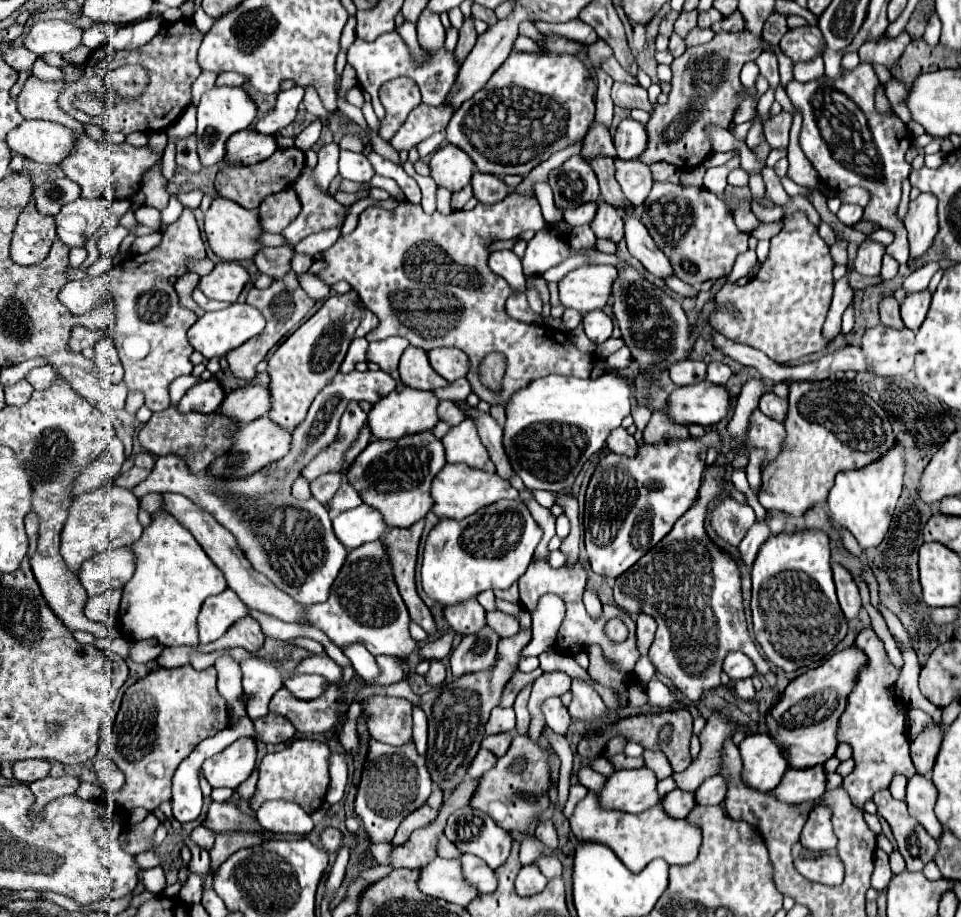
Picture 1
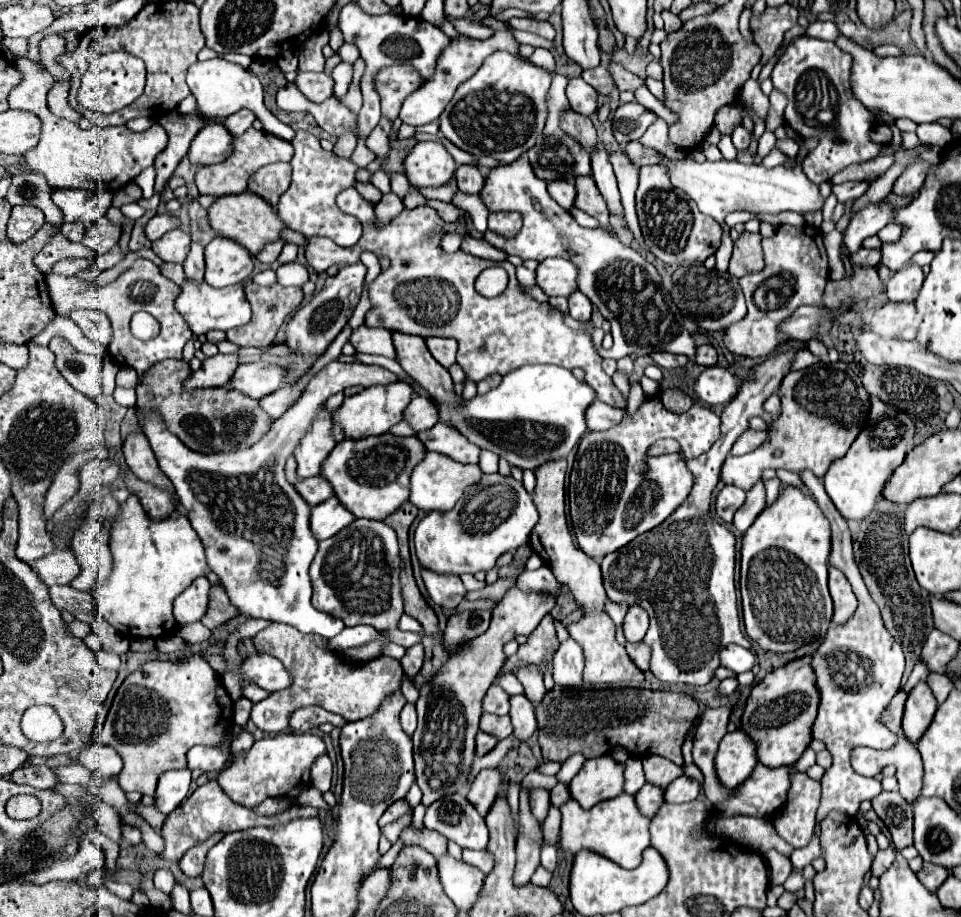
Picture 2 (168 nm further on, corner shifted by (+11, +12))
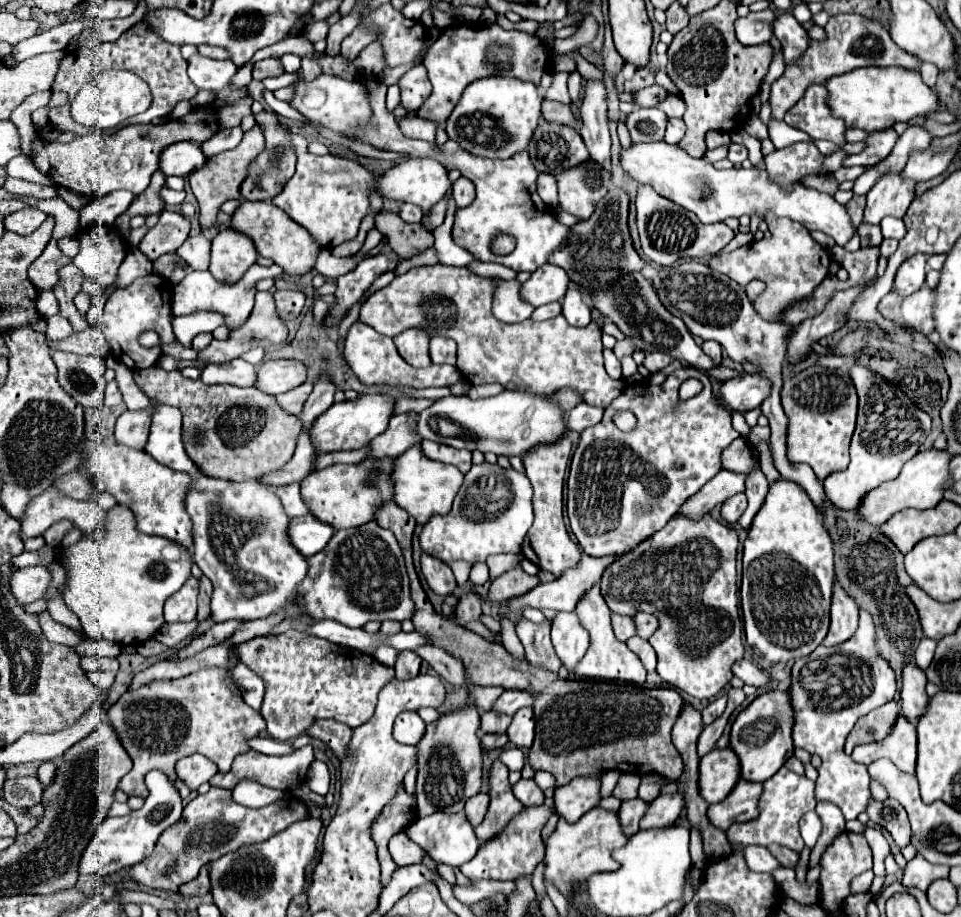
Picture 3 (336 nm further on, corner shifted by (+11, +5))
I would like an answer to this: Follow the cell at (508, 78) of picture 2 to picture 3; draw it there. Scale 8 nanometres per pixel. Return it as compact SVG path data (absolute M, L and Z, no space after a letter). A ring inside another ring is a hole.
M485 77L471 83L447 119L447 135L465 151L491 159L509 159L523 151L541 119L541 97L533 83L507 77Z

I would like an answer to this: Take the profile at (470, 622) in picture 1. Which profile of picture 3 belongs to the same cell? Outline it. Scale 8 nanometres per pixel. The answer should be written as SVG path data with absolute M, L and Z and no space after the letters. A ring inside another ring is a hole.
M421 555L421 573L437 595L451 595L457 587L451 567L439 563L439 559L431 559L431 555Z

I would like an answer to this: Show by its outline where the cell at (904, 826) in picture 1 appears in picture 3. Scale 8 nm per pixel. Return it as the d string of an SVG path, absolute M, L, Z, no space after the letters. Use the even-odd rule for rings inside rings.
M871 799L865 813L869 815L873 823L879 823L881 827L885 827L899 847L905 847L909 843L911 839L909 819L907 819L905 809L895 799L885 799L883 803Z

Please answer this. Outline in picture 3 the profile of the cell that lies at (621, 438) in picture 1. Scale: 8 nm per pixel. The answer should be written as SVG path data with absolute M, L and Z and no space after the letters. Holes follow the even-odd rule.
M581 401L581 403L577 403L577 405L569 411L567 423L569 423L569 427L571 427L573 431L581 433L583 429L587 429L587 427L591 427L591 425L597 425L597 423L601 421L601 417L603 417L603 409L591 407L591 405L587 405L585 401Z

